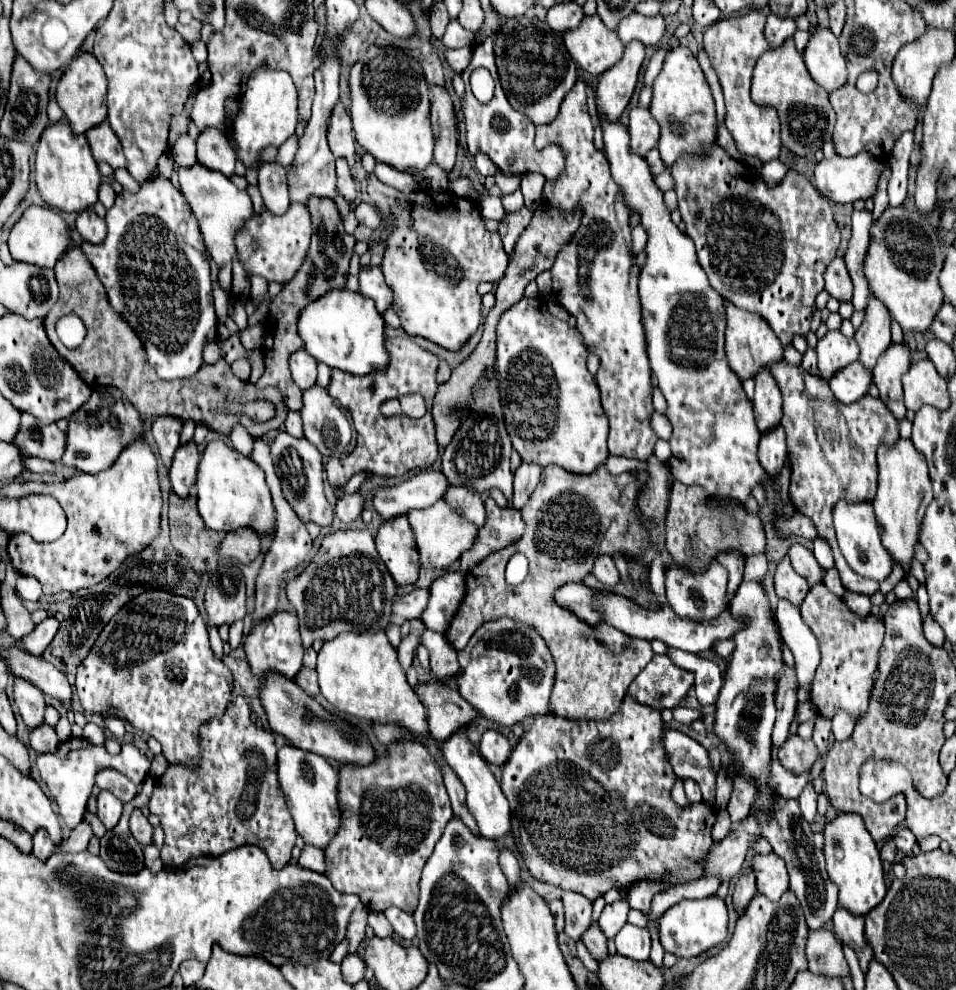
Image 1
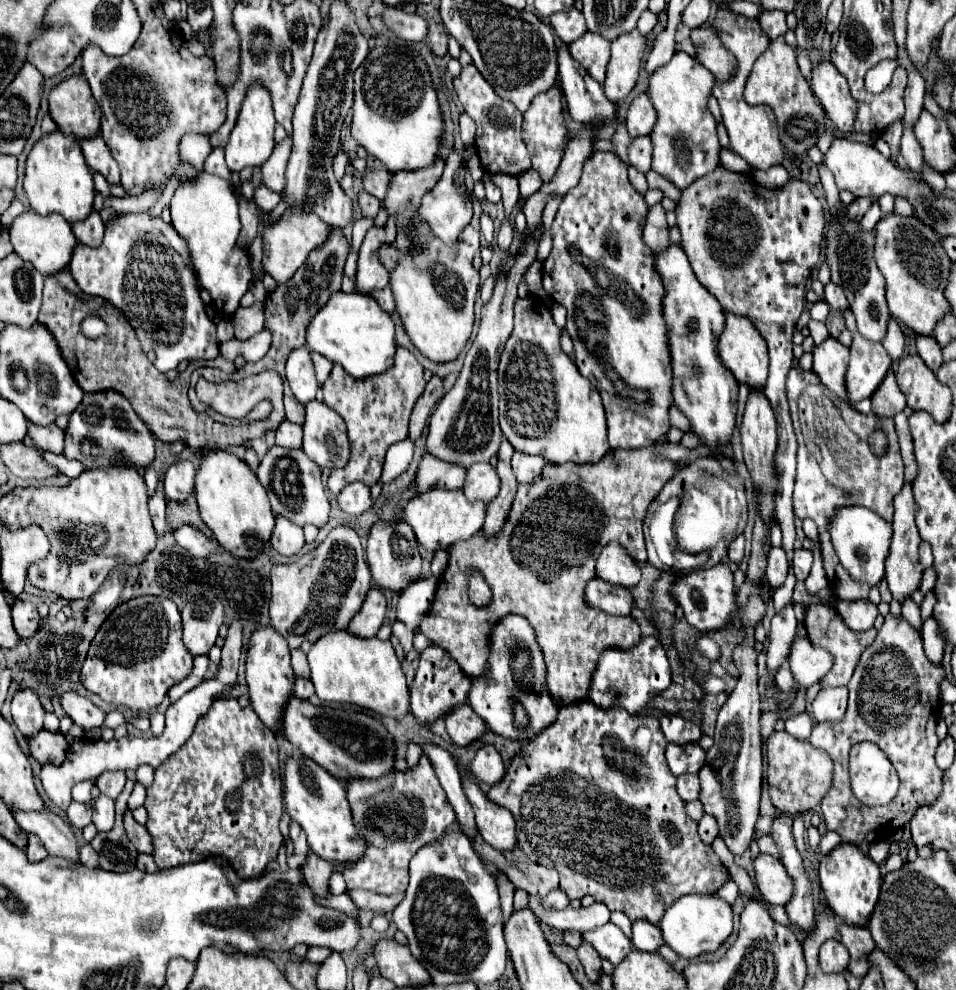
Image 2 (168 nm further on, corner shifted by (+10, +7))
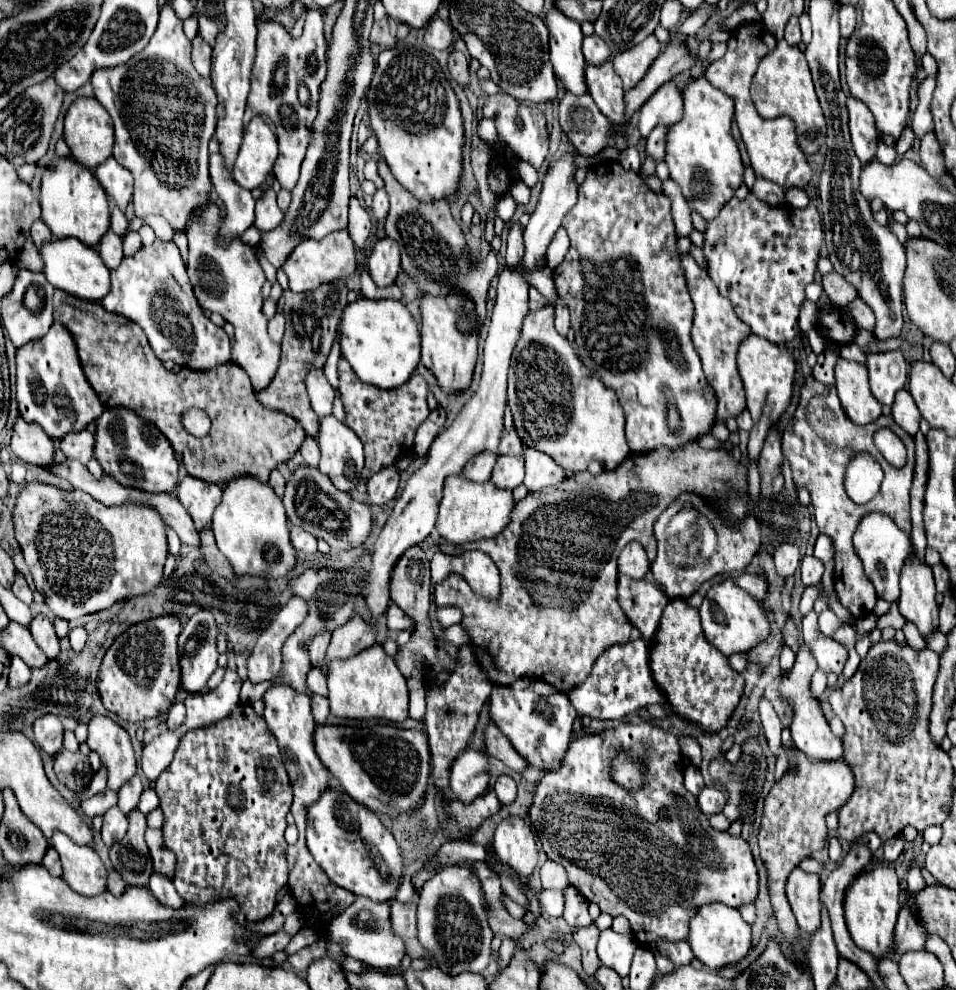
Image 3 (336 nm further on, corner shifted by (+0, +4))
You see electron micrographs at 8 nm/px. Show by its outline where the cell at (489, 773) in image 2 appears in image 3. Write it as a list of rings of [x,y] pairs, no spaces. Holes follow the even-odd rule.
[[[508,775],[498,777],[498,781],[494,783],[494,793],[496,793],[496,797],[498,797],[498,801],[502,805],[514,803],[514,799],[516,799],[516,783],[514,783],[514,779],[508,777]]]

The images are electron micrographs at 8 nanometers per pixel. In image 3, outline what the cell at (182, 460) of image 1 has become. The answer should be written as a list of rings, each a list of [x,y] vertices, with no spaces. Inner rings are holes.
[[[186,475],[178,485],[178,499],[188,509],[198,533],[210,527],[212,513],[222,501],[222,489],[216,483],[206,483],[202,479]]]

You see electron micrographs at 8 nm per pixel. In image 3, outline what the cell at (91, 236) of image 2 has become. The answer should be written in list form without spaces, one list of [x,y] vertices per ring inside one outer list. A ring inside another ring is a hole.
[[[108,231],[108,233],[104,235],[104,239],[100,241],[100,245],[98,245],[96,249],[98,249],[102,261],[106,263],[106,267],[112,269],[112,271],[114,271],[114,267],[118,267],[118,263],[120,263],[122,257],[124,257],[124,255],[122,255],[122,237],[118,237],[118,235],[112,233],[112,231]]]

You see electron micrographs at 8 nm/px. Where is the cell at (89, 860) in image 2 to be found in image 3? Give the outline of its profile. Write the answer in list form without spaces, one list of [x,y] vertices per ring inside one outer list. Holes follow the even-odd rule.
[[[112,871],[112,873],[108,875],[108,891],[110,891],[114,897],[120,897],[120,895],[126,891],[126,883],[122,881],[122,877],[120,877],[116,871]]]

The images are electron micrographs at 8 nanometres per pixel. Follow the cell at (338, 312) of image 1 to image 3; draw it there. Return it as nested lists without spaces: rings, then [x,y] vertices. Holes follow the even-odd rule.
[[[358,297],[344,309],[340,331],[342,357],[350,361],[356,375],[380,389],[404,385],[420,363],[420,329],[412,313],[398,299],[372,301]]]

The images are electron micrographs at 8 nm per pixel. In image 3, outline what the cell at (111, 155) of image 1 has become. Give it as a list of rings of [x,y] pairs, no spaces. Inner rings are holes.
[[[110,157],[106,163],[96,167],[94,175],[100,181],[100,185],[104,187],[106,195],[124,213],[130,199],[132,199],[132,175],[130,175],[130,171],[126,171],[120,163],[116,163],[114,157]]]

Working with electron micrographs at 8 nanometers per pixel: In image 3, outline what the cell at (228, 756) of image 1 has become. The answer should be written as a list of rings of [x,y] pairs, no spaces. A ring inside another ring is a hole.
[[[240,703],[226,719],[198,731],[188,731],[180,739],[174,761],[158,777],[156,791],[166,817],[162,827],[164,843],[178,857],[174,875],[178,895],[188,903],[198,903],[198,899],[202,903],[210,899],[236,899],[238,907],[242,907],[238,923],[256,923],[268,917],[276,907],[278,891],[288,881],[284,829],[292,803],[292,787],[278,743],[266,727],[264,717],[256,715],[250,705]]]

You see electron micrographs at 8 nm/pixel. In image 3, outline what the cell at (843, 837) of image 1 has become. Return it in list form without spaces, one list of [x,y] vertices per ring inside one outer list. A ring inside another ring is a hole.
[[[886,867],[886,871],[874,873],[866,871],[854,879],[850,889],[846,891],[846,923],[850,937],[862,951],[868,951],[872,957],[888,957],[894,951],[894,927],[900,911],[900,885],[894,869]]]

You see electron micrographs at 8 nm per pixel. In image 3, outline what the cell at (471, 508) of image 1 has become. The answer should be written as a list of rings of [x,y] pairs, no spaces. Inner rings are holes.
[[[500,455],[490,481],[500,489],[514,489],[524,481],[524,455]]]

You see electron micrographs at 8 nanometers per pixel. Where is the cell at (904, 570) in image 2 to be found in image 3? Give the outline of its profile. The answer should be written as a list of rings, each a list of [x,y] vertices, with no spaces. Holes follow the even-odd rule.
[[[912,555],[910,563],[902,569],[900,575],[902,595],[898,599],[898,607],[902,617],[914,623],[924,639],[928,639],[934,631],[938,631],[938,603],[934,599],[934,577],[928,565],[922,565],[916,555]]]

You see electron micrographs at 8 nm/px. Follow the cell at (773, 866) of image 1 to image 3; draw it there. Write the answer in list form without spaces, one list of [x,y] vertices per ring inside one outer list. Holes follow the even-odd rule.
[[[794,869],[786,883],[786,897],[790,901],[792,913],[804,933],[814,933],[820,927],[822,913],[822,881],[814,873]]]

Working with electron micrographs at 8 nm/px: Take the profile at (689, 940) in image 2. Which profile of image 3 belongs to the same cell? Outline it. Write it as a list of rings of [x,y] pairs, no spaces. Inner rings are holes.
[[[712,903],[700,907],[700,911],[692,917],[690,921],[690,935],[688,943],[696,955],[710,971],[728,967],[744,959],[752,947],[752,929],[750,925],[742,919],[738,909],[732,909],[722,903]]]

